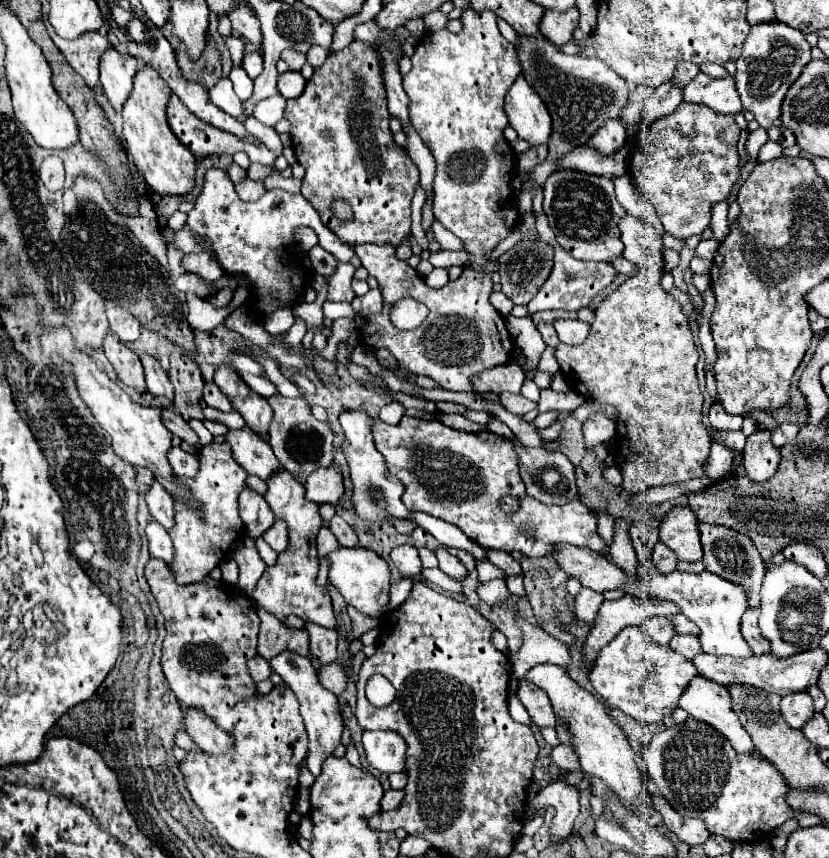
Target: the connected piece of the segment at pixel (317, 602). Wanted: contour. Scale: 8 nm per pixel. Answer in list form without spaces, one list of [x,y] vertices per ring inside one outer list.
[[[280,469],[274,473],[268,481],[268,491],[264,499],[268,501],[270,509],[278,519],[284,519],[288,523],[288,535],[290,535],[290,547],[286,547],[280,555],[276,565],[268,567],[254,593],[252,599],[258,607],[266,607],[274,617],[280,621],[286,615],[298,615],[304,621],[310,621],[314,625],[322,625],[326,629],[336,629],[336,617],[332,609],[332,599],[328,591],[318,587],[316,573],[318,573],[318,553],[316,553],[316,535],[322,527],[322,517],[318,513],[318,503],[306,501],[304,497],[304,485],[298,483],[286,469]]]

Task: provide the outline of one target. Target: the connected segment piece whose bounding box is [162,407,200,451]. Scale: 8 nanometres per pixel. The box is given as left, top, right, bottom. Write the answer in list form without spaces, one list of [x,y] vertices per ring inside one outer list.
[[[168,407],[168,409],[164,409],[164,425],[174,433],[174,435],[178,435],[182,441],[186,441],[188,445],[192,445],[196,451],[200,451],[200,441],[198,441],[198,435],[190,429],[190,425],[180,417],[180,415],[176,415],[174,413],[174,409],[172,407]]]

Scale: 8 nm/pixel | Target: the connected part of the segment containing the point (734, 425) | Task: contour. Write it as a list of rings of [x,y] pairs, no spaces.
[[[714,403],[710,407],[710,425],[716,431],[738,431],[738,429],[742,429],[742,417],[730,415],[722,409],[720,403]]]

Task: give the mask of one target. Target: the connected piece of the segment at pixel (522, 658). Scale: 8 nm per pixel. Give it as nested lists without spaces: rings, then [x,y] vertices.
[[[520,619],[518,623],[524,635],[522,647],[508,657],[512,663],[512,675],[516,679],[524,679],[524,675],[538,663],[556,663],[564,667],[572,661],[572,655],[564,643],[548,635],[544,629],[526,623],[524,619]]]

